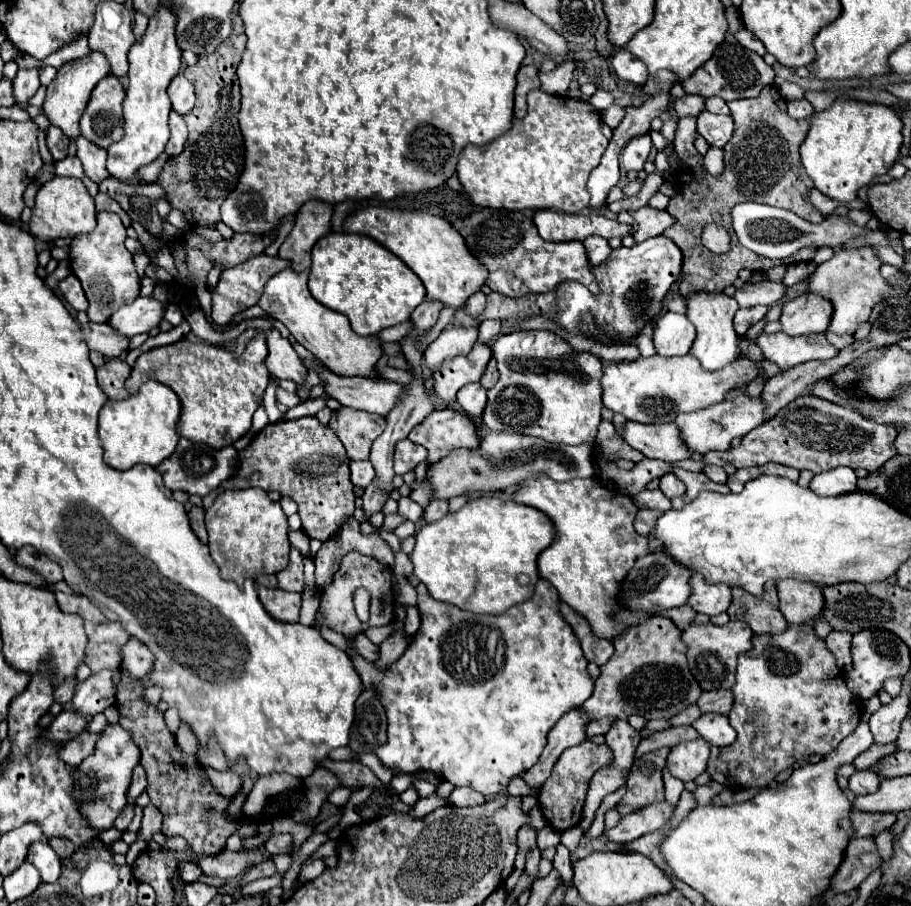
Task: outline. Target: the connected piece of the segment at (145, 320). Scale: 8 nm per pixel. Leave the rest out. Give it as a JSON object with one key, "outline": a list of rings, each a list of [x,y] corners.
{"outline":[[[139,296],[133,304],[121,306],[109,320],[111,328],[117,328],[119,334],[135,336],[141,332],[149,332],[151,328],[159,326],[163,320],[165,306],[155,300],[153,296]]]}

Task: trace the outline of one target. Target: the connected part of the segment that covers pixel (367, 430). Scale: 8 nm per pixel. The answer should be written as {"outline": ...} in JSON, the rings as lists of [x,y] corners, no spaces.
{"outline":[[[339,408],[331,414],[329,428],[343,442],[351,460],[367,460],[373,440],[385,430],[385,418],[353,408]]]}

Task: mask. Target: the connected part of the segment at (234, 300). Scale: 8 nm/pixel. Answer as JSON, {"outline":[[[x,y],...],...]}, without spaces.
{"outline":[[[259,254],[259,256],[251,258],[249,262],[243,262],[241,266],[235,266],[231,270],[225,270],[221,274],[221,278],[219,278],[217,288],[213,290],[213,304],[211,304],[213,306],[213,312],[211,312],[213,322],[219,324],[219,326],[225,326],[225,324],[229,324],[233,320],[235,314],[239,314],[239,312],[255,306],[259,302],[261,294],[263,294],[263,288],[265,288],[267,280],[271,276],[275,276],[277,272],[285,270],[287,266],[289,266],[289,262],[285,262],[285,260],[277,258],[277,256]]]}

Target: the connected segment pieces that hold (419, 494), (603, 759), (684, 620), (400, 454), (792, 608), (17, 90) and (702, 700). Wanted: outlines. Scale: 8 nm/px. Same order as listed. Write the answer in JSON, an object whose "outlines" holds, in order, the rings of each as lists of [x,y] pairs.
{"outlines":[[[[423,480],[423,484],[421,484],[421,488],[417,488],[415,492],[409,494],[409,498],[411,498],[413,502],[417,502],[423,510],[425,510],[425,506],[429,504],[429,498],[427,498],[427,496],[429,496],[429,486],[427,486],[425,480]]],[[[585,740],[583,744],[579,744],[575,748],[567,748],[559,756],[559,760],[553,766],[553,772],[551,772],[549,780],[539,788],[539,806],[541,806],[543,816],[547,818],[551,828],[555,828],[557,832],[565,832],[565,830],[575,828],[579,824],[591,776],[597,770],[605,768],[611,760],[613,760],[611,748],[607,744],[597,746],[591,740]]],[[[683,604],[683,606],[677,606],[677,608],[669,608],[669,610],[667,610],[667,616],[669,616],[681,630],[685,630],[687,624],[695,618],[695,612],[691,610],[689,604]]],[[[409,438],[397,442],[395,446],[395,474],[405,474],[415,470],[421,462],[427,460],[427,450],[415,442],[411,442]]],[[[781,580],[777,582],[779,610],[789,624],[807,624],[823,610],[823,592],[811,582]]],[[[37,68],[31,70],[19,70],[15,80],[13,80],[13,98],[17,104],[27,104],[29,98],[37,92],[39,88],[39,74]]],[[[707,690],[699,696],[697,706],[701,712],[717,712],[717,714],[729,714],[733,706],[733,696],[731,690]]]]}

